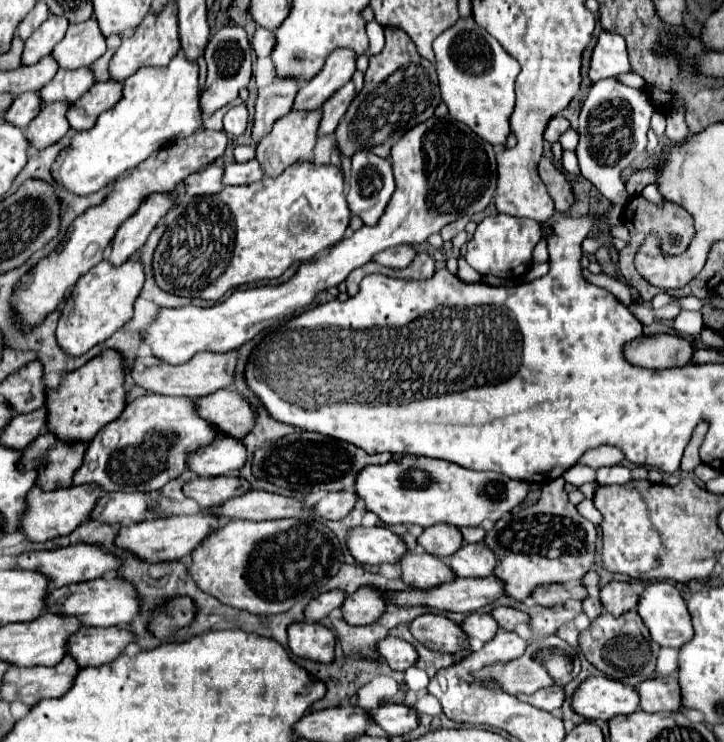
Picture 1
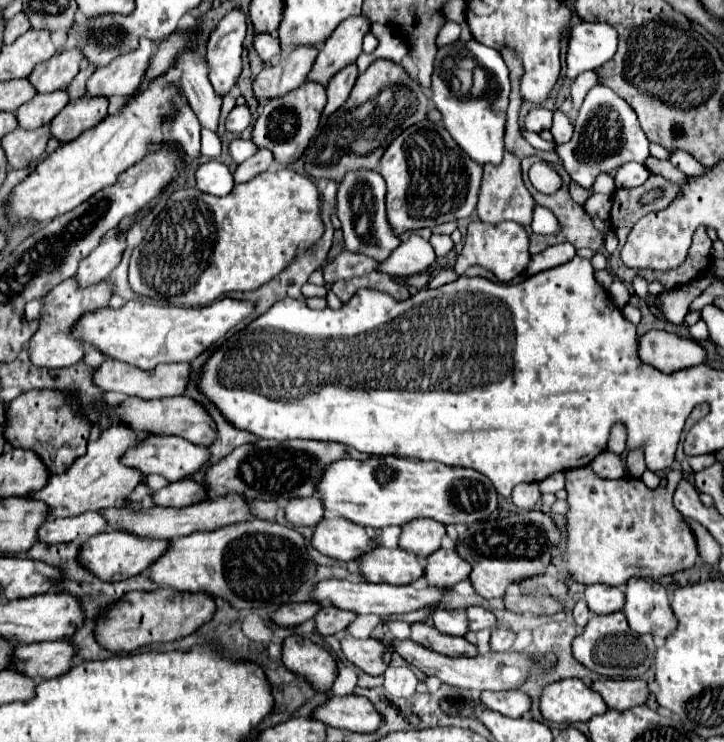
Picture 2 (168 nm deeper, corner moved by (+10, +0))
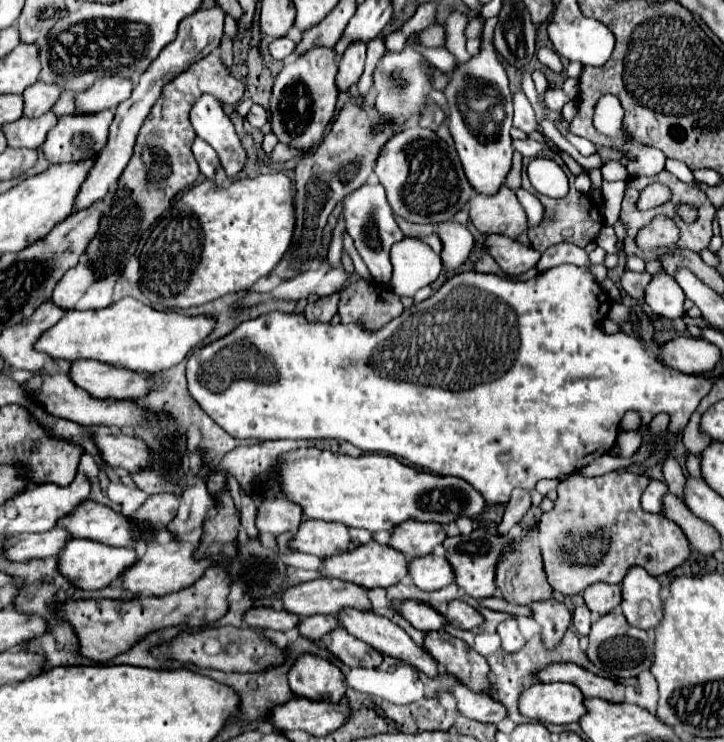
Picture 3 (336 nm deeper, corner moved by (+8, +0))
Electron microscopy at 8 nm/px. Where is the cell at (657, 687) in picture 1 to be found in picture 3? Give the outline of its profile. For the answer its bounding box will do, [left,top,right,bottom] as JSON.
[536,663,624,701]

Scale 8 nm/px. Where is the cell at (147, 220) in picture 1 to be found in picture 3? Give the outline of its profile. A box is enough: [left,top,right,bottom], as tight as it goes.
[52,259,96,311]

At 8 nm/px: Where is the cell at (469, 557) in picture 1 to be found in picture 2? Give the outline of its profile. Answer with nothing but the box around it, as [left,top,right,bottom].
[424,549,470,587]

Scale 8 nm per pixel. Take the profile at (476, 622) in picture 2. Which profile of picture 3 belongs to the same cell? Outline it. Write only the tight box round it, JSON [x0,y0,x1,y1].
[444,601,482,629]

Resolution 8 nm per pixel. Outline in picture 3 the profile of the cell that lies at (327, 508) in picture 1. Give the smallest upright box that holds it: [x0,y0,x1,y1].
[256,499,302,535]

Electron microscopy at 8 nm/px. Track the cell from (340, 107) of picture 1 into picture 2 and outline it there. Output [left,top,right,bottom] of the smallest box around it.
[322,65,358,117]

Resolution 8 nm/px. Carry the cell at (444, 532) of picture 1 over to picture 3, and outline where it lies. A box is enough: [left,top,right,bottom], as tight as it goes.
[390,521,446,557]

